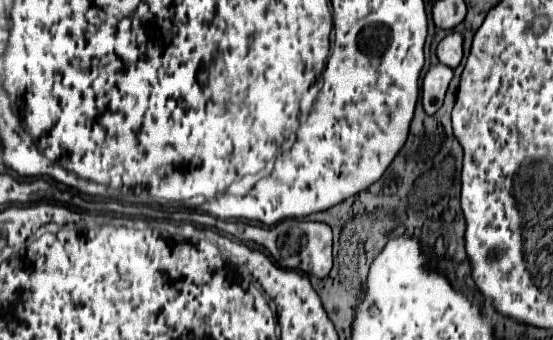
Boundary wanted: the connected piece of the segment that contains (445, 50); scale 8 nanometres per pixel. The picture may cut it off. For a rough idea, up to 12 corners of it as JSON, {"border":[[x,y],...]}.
{"border":[[457,32],[439,42],[435,54],[447,68],[463,58],[463,36]]}

